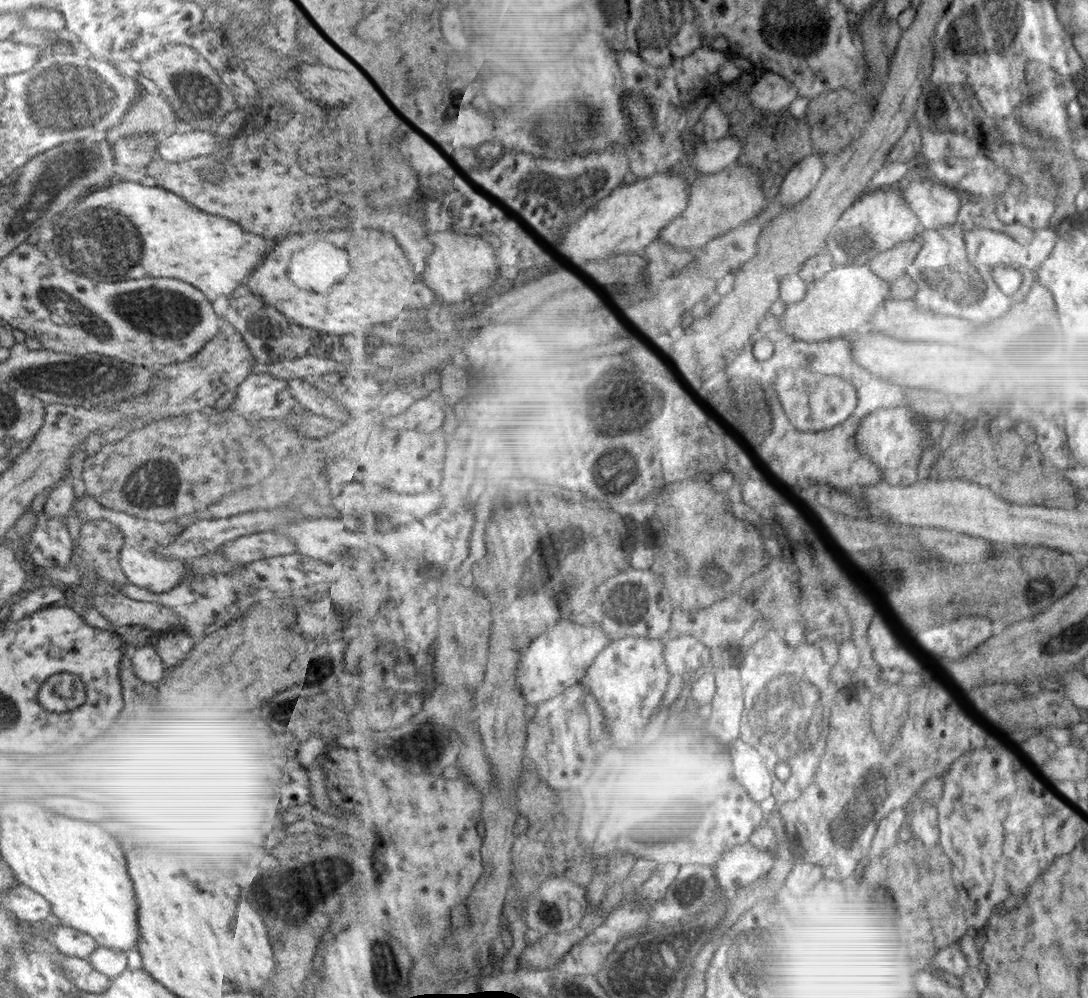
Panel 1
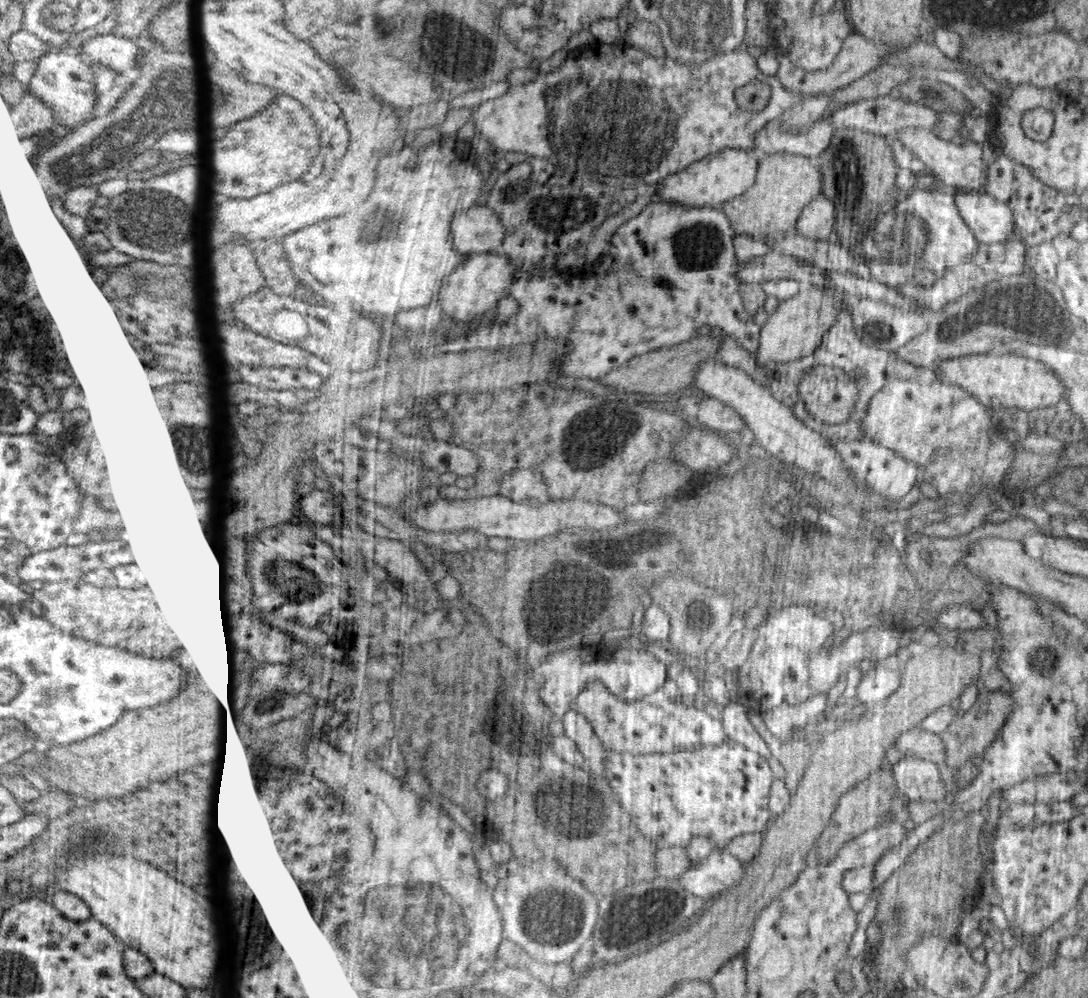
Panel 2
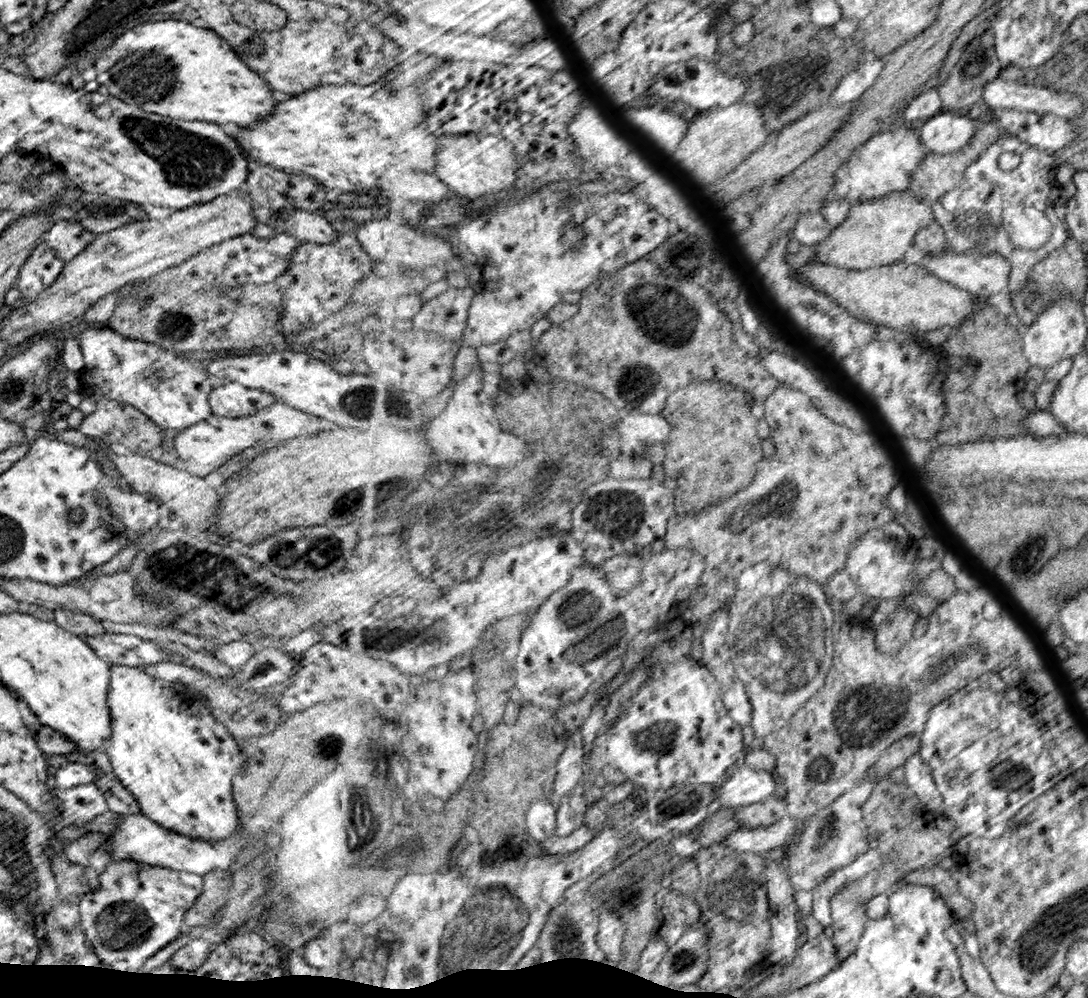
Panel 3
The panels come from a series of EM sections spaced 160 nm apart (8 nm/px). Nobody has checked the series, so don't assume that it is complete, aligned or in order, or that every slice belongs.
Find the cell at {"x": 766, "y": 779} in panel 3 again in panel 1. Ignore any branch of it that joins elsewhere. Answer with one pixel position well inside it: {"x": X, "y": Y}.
{"x": 744, "y": 865}

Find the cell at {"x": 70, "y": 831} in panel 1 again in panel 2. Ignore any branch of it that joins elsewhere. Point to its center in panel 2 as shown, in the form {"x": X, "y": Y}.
{"x": 183, "y": 933}

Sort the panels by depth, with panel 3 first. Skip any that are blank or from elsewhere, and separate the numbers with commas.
3, 1, 2

